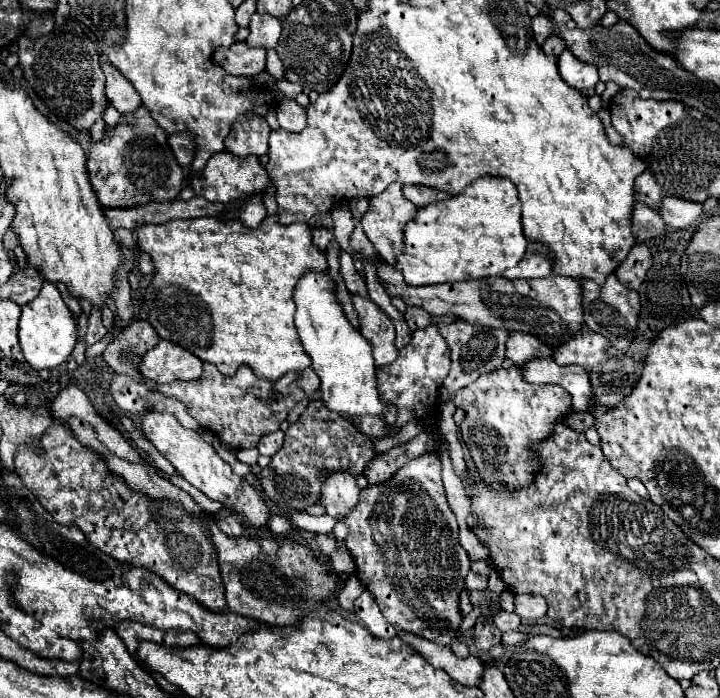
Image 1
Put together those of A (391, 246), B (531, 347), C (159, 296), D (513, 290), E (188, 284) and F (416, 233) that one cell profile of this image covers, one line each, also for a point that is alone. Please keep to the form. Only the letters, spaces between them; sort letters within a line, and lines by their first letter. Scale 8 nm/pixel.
A
B
C E
D
F

